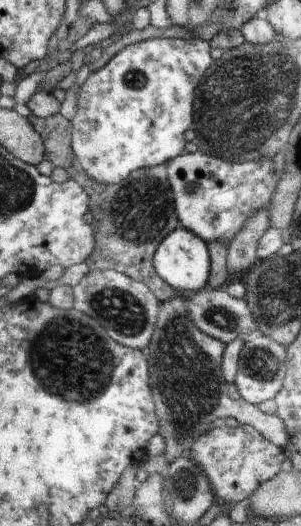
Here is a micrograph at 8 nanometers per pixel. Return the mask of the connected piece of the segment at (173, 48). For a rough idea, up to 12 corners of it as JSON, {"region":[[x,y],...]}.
{"region":[[202,39],[127,45],[78,88],[99,183],[189,147]]}

